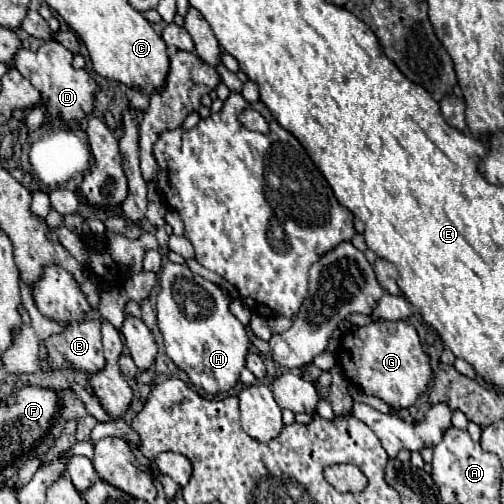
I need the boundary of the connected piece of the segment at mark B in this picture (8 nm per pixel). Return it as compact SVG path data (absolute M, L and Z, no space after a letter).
M51 264L43 268L41 278L31 284L31 296L35 300L37 310L55 322L63 322L65 330L61 334L53 334L45 340L47 348L47 368L45 372L59 372L59 370L81 370L87 374L99 372L105 366L105 356L103 356L103 344L101 344L101 320L89 318L87 314L91 312L89 300L85 300L85 294L81 292L81 286L65 268Z

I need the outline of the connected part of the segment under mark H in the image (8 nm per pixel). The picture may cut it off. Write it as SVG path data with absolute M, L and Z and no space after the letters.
M167 262L163 266L163 270L159 274L159 284L161 284L161 292L157 296L155 310L157 310L157 326L163 334L167 356L181 370L187 372L189 380L197 388L203 388L209 394L231 390L237 384L239 372L245 366L245 354L249 350L249 336L247 336L245 326L231 314L227 292L221 290L217 284L205 280L203 276L193 274L187 266L173 264L173 262Z

